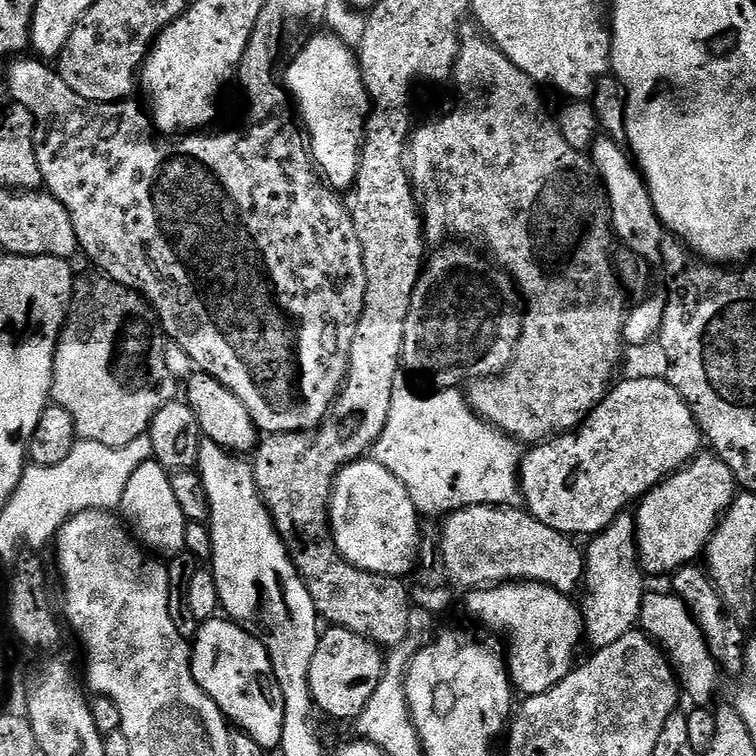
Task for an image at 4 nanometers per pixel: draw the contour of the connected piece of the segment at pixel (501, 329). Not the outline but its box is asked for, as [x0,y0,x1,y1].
[403,242,524,390]

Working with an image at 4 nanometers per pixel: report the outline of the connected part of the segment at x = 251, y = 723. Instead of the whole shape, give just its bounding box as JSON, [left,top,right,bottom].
[191,618,284,750]

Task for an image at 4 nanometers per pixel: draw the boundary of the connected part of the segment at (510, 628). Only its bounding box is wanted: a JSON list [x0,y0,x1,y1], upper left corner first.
[468,580,585,698]

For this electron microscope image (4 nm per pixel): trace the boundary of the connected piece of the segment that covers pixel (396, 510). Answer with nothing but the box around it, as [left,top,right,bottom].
[328,458,422,578]

